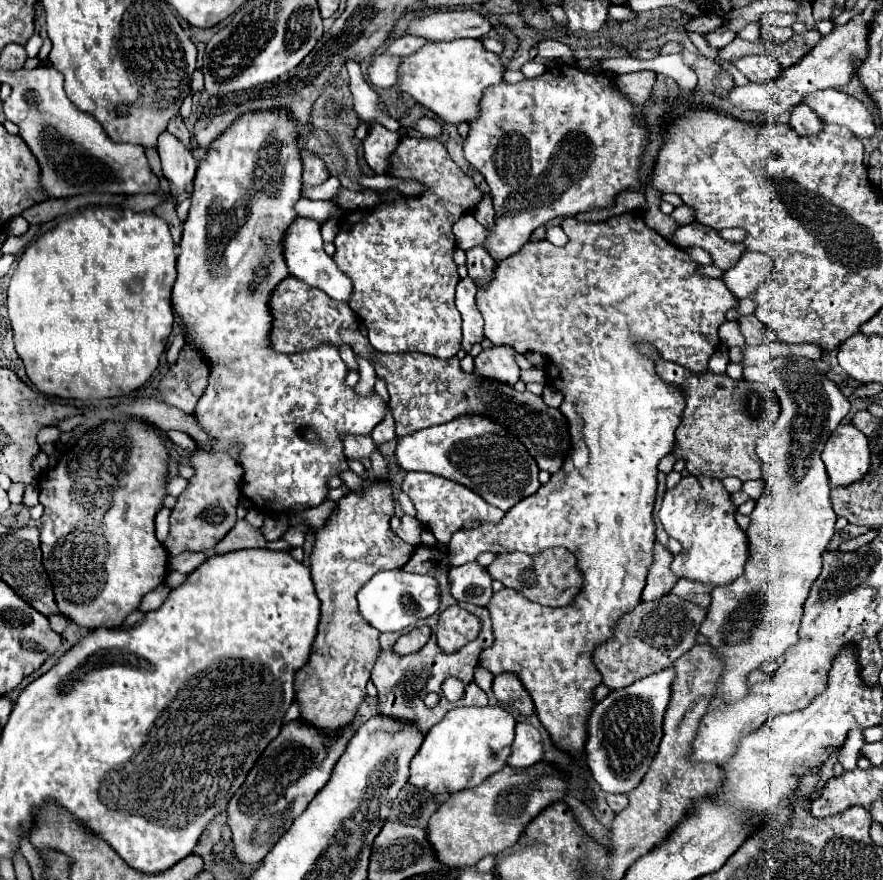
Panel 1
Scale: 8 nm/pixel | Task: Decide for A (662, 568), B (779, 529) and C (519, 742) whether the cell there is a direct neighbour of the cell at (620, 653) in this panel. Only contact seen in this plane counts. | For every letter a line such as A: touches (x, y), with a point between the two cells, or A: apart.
A: touches (657, 598)
B: touches (703, 620)
C: apart

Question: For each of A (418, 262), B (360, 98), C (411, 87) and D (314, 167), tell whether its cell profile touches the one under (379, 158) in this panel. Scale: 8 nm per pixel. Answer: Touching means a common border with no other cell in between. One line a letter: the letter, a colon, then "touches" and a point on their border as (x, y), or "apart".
A: touches (392, 153)
B: touches (383, 125)
C: apart
D: apart

